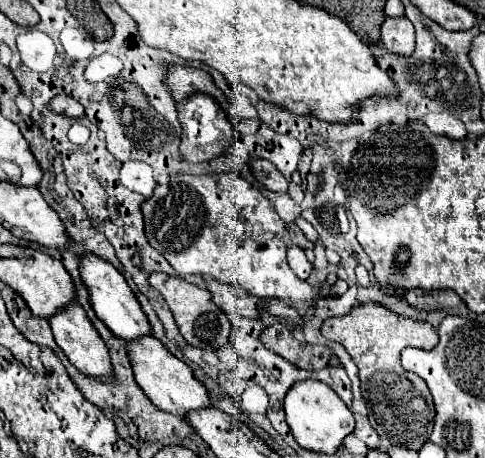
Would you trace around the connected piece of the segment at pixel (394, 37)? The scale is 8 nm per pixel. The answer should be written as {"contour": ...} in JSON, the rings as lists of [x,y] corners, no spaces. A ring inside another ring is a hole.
{"contour":[[[406,17],[386,19],[382,23],[382,43],[394,55],[412,55],[414,53],[414,25]]]}

